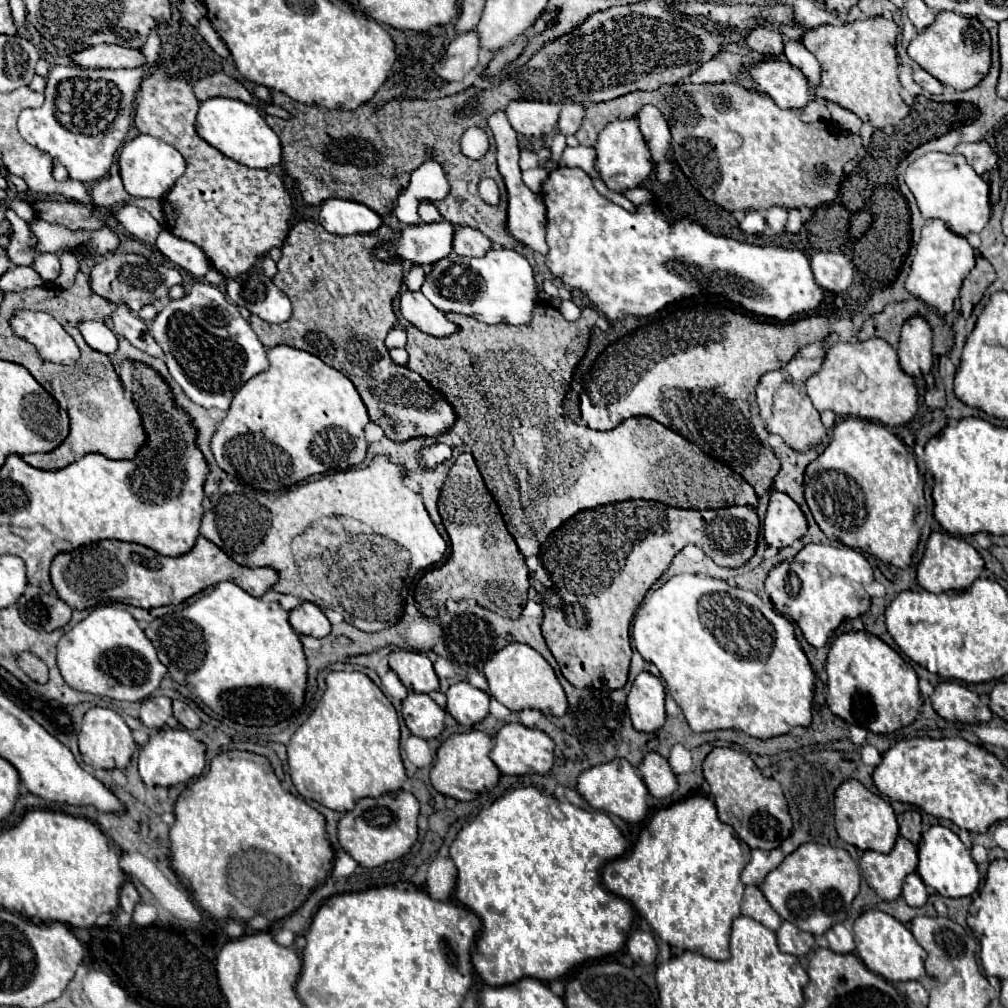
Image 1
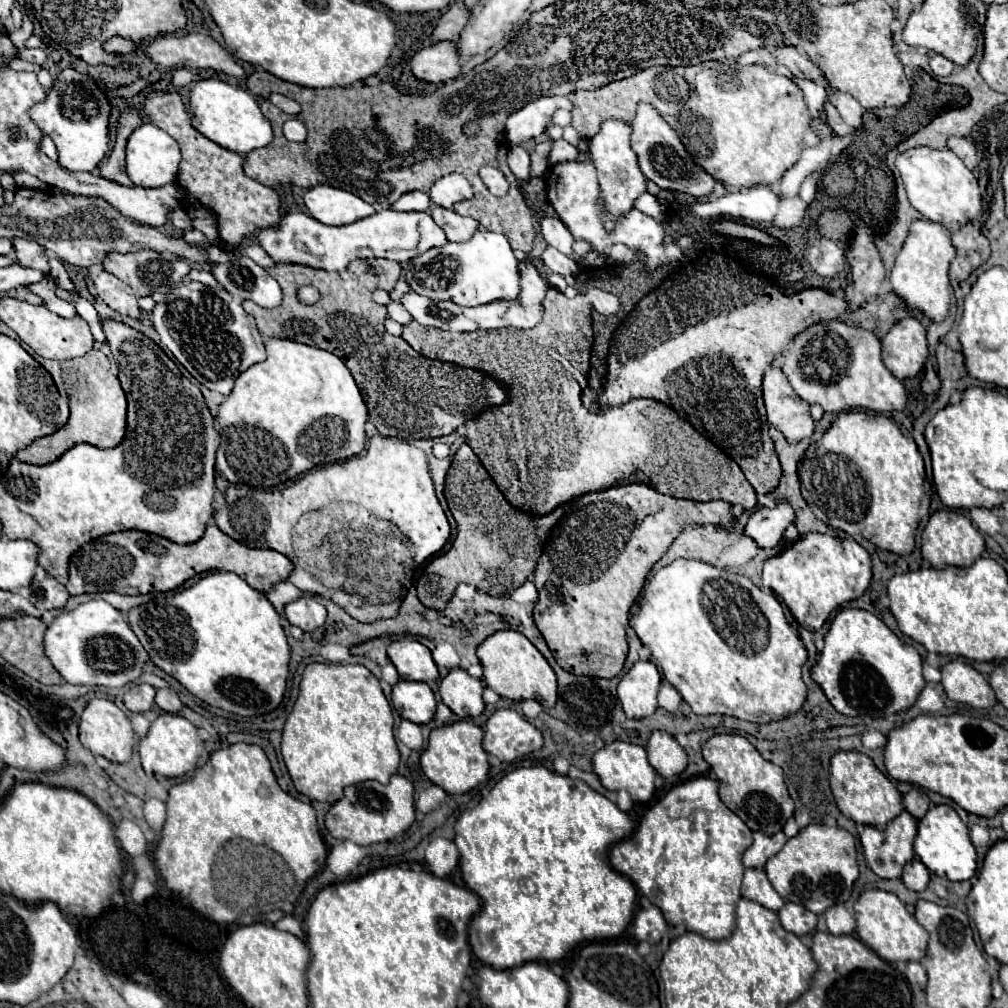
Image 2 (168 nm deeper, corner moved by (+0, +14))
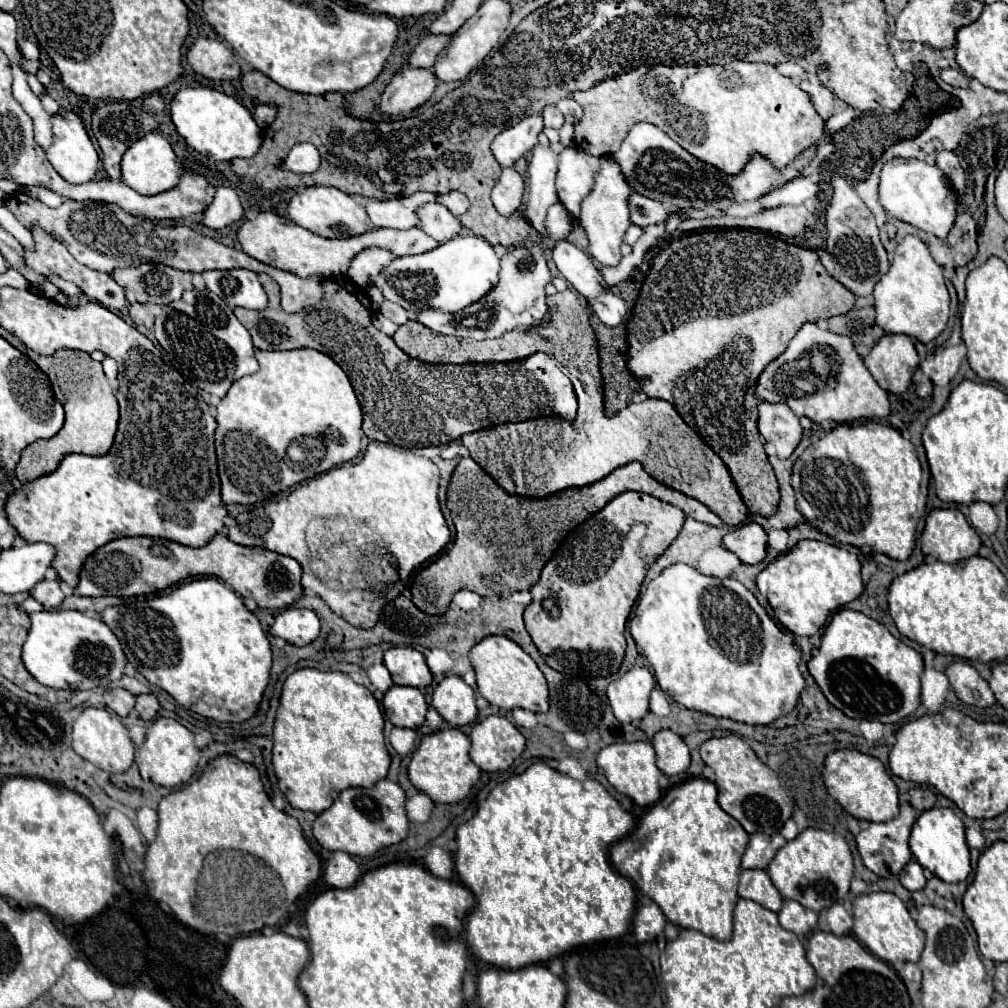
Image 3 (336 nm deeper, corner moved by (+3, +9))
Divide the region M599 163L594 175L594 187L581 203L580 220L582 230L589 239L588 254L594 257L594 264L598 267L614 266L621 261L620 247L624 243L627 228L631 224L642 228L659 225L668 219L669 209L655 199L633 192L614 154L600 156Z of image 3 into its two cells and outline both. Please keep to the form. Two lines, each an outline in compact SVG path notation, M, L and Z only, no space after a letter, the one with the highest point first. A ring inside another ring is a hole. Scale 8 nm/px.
M614 154L600 156L599 163L594 175L594 187L581 203L580 220L582 230L589 239L588 254L594 257L594 264L598 267L614 266L621 261L620 247L624 243L627 228L631 226L629 202L634 192Z
M637 192L630 197L629 211L631 224L639 225L642 228L663 223L668 219L669 214L669 209L666 209L662 203Z

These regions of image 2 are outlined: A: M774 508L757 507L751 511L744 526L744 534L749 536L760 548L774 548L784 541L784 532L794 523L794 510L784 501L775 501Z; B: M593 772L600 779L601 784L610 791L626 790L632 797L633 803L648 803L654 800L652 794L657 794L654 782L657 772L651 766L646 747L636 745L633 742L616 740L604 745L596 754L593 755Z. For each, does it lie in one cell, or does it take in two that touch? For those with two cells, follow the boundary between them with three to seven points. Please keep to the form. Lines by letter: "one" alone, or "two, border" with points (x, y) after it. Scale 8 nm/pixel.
A: one
B: one

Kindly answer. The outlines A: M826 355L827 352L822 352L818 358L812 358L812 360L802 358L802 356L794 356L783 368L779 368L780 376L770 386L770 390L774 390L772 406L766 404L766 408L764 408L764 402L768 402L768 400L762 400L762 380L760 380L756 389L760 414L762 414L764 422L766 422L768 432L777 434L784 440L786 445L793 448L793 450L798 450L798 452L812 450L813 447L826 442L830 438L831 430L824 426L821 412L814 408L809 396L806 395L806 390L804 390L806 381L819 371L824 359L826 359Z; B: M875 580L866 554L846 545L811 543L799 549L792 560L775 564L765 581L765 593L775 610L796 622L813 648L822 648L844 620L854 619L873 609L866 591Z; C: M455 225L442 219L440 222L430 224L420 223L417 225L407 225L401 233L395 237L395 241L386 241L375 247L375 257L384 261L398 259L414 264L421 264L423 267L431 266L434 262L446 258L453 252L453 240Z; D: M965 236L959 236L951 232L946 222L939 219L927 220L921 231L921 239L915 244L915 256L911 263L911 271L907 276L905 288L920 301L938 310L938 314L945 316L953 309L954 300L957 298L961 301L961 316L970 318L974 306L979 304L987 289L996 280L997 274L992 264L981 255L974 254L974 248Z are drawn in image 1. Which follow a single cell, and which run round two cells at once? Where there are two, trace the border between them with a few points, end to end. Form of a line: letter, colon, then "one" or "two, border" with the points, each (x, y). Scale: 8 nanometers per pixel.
A: one
B: one
C: one
D: two, border (976, 254), (973, 267), (961, 283), (959, 297)

